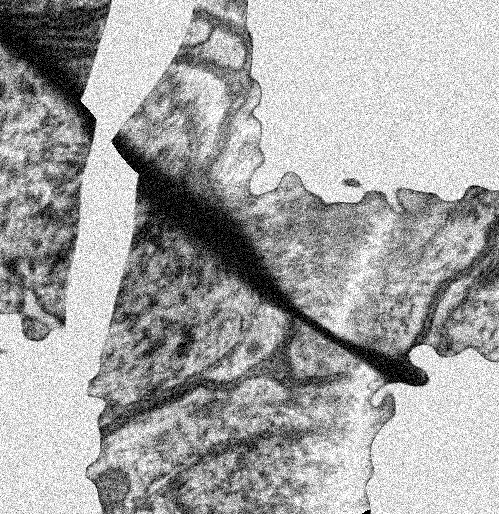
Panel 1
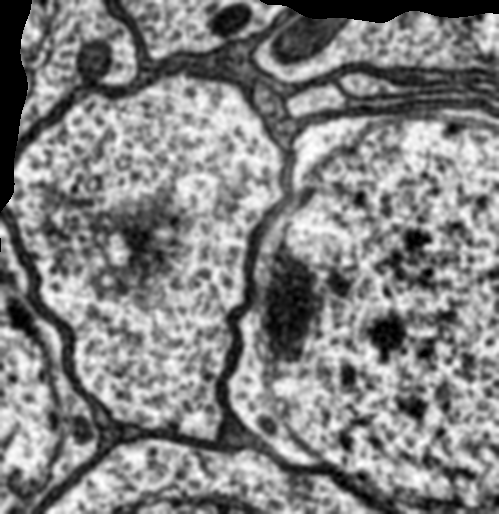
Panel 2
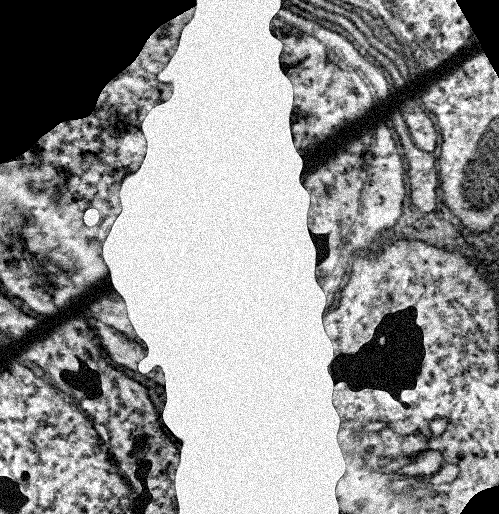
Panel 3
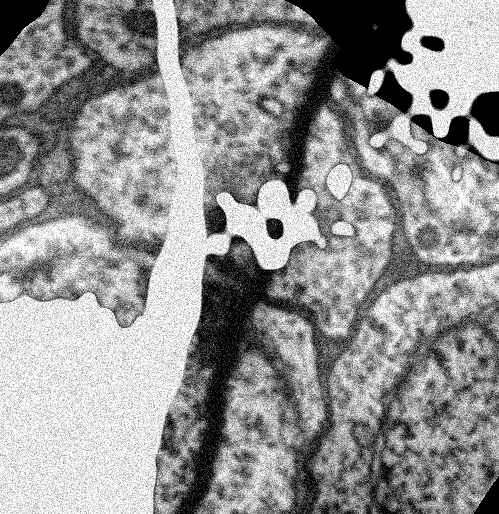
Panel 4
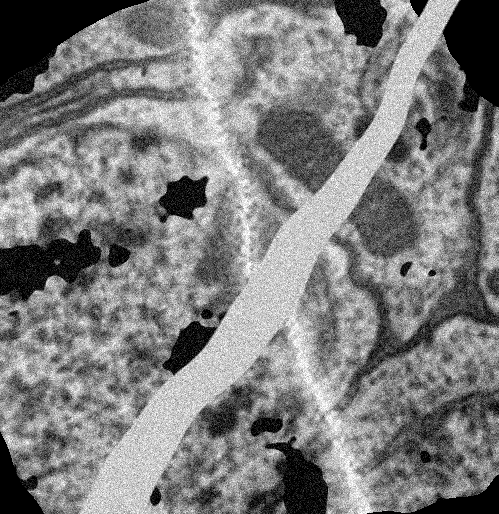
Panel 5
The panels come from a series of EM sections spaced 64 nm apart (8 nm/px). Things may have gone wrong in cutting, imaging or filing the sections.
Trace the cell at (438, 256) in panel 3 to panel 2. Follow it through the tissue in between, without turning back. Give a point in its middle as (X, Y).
(187, 152)

